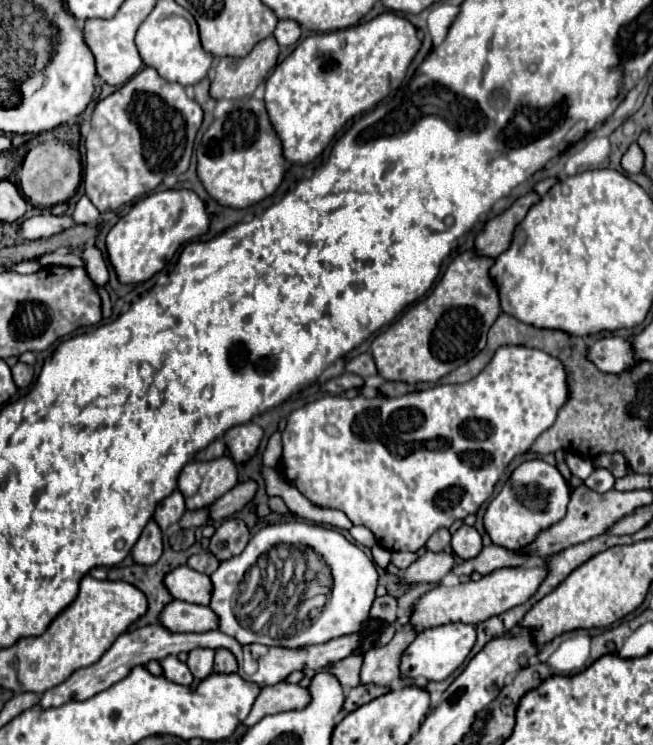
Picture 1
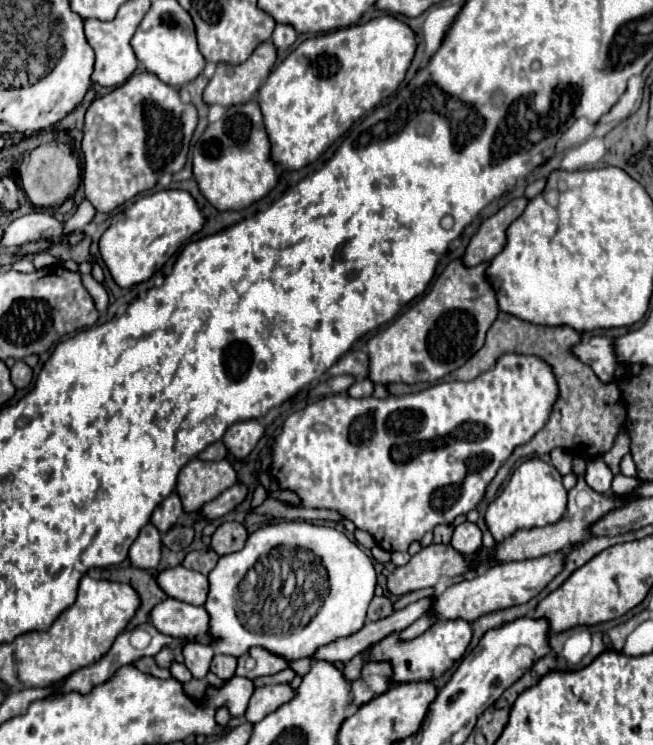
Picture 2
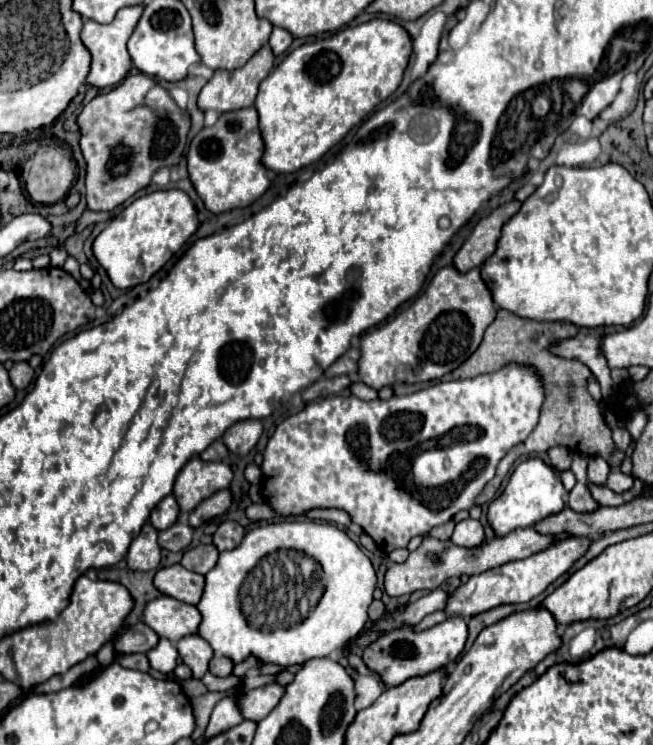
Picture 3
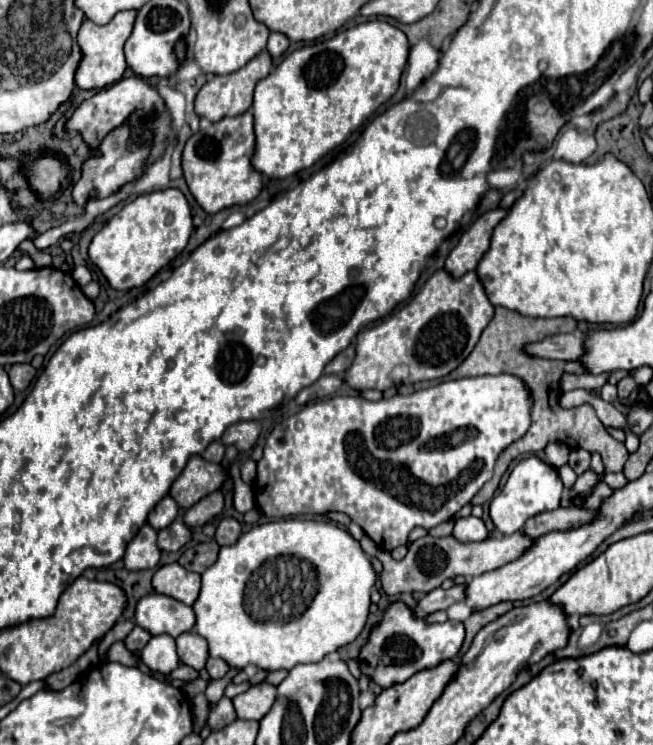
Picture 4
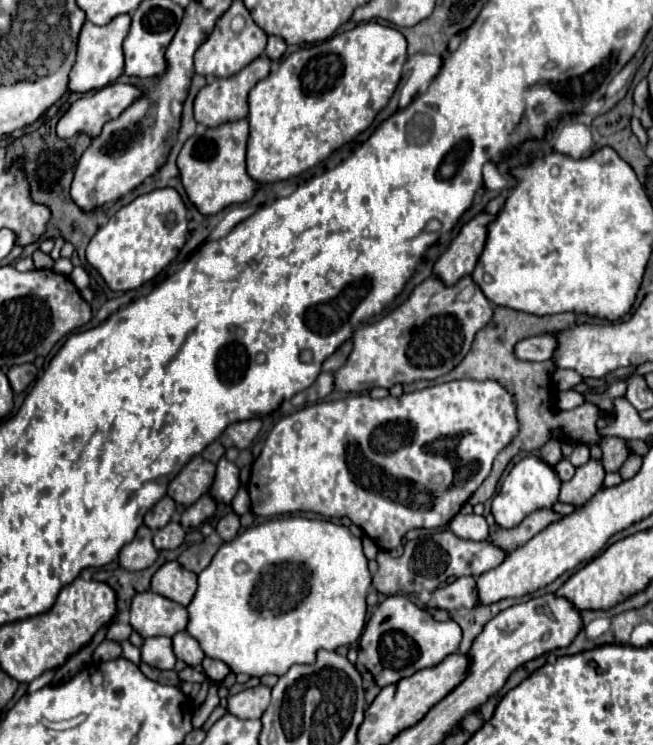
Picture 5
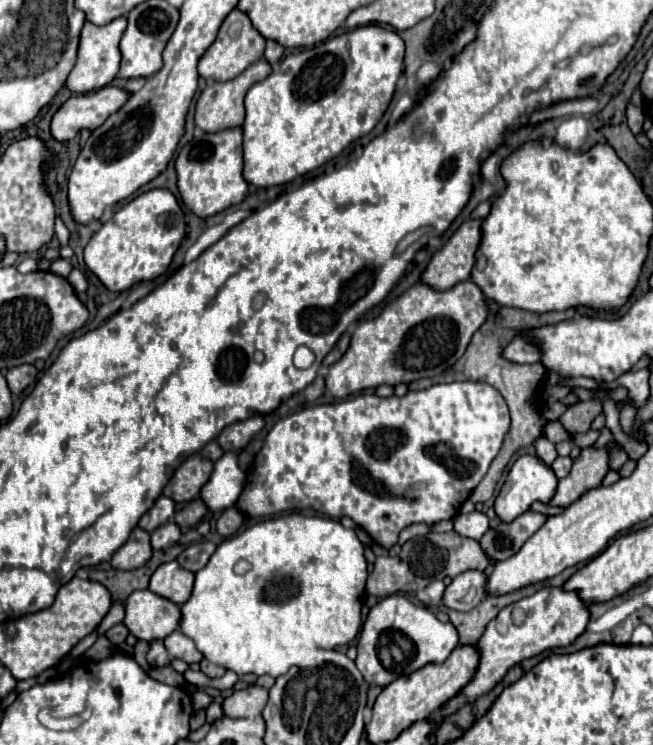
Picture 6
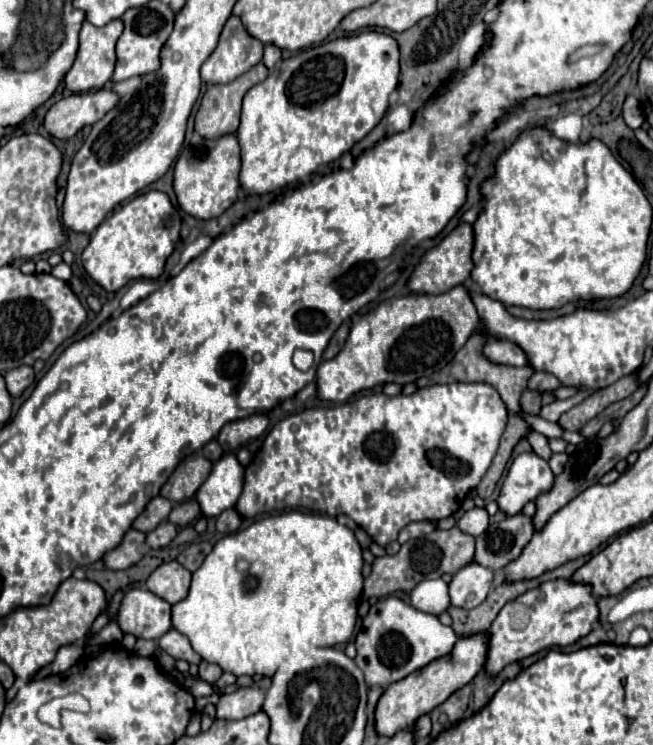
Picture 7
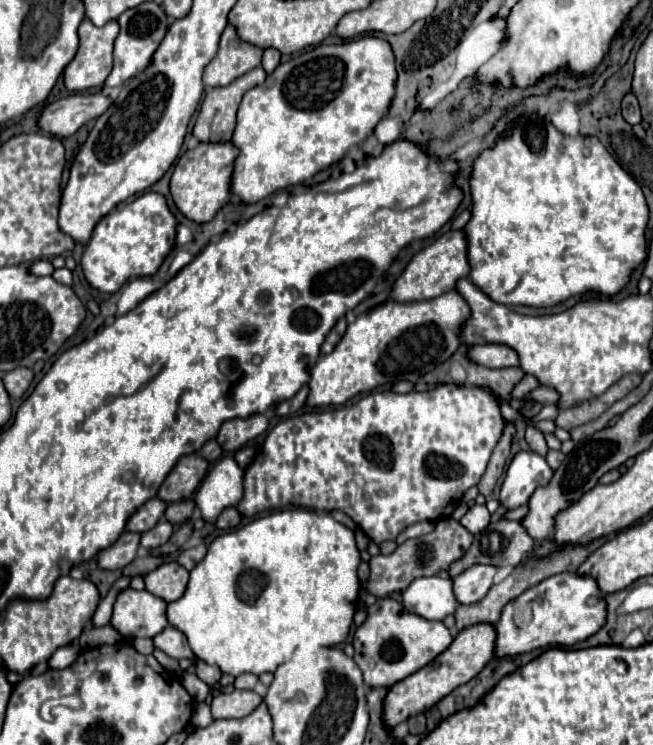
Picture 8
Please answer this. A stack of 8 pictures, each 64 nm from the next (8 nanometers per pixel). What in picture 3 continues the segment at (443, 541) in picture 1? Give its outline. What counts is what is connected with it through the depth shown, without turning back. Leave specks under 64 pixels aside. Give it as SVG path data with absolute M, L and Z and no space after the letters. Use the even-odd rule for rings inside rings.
M450 520L448 524L440 524L440 526L436 526L436 528L432 528L430 530L430 536L432 538L438 538L438 540L450 540L450 536L452 536L452 532L454 532L454 522Z

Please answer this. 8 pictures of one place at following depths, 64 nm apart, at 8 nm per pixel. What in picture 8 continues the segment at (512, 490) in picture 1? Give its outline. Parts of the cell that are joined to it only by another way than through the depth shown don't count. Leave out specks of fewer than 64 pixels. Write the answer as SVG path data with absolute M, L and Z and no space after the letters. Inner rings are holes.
M532 450L518 452L506 470L500 504L508 510L526 504L538 486L546 486L552 480L552 474L554 472L550 470L546 458L540 454Z

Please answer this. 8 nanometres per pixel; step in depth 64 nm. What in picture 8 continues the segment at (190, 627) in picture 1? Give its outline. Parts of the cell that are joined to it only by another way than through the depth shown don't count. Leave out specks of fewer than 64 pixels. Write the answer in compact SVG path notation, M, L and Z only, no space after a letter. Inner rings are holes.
M126 588L118 594L110 624L122 636L154 638L168 626L166 602L148 590Z

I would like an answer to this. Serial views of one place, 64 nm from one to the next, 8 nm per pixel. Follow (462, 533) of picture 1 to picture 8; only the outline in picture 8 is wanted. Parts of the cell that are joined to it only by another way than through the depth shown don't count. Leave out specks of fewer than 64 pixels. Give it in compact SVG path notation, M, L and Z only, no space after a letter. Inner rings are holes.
M478 504L470 506L468 512L460 520L460 524L472 534L482 532L488 526L488 522L490 522L490 512L486 510L486 506L478 506Z

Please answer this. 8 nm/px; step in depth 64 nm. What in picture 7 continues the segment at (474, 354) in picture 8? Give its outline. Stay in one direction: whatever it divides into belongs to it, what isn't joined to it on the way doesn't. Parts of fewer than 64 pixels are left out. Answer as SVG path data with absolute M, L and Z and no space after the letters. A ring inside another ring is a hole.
M494 338L492 342L488 342L484 348L484 354L488 356L488 360L496 364L508 364L508 366L526 366L528 364L526 352L518 344L504 340L504 338L502 340Z

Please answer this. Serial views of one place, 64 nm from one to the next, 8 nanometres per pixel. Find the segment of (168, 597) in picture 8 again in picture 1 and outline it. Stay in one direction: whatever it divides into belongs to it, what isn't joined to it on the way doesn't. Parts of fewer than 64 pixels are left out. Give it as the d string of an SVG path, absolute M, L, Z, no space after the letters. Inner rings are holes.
M178 566L166 576L166 588L176 600L208 606L212 600L212 580L210 576L192 570L190 566Z

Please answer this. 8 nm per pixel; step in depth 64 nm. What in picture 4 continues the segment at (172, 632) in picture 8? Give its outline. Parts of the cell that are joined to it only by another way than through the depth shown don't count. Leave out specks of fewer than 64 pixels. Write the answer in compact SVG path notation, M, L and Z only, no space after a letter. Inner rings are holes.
M186 632L180 634L176 638L176 646L178 646L178 658L192 666L196 672L206 668L206 660L208 660L208 642L198 636L196 632Z

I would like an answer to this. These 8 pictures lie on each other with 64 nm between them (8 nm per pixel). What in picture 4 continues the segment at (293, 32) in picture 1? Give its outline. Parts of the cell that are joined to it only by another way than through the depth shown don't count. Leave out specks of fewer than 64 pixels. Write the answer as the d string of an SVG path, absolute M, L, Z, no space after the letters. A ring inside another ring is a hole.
M272 32L270 38L268 38L268 46L266 46L266 48L268 48L268 52L270 52L272 58L278 58L280 54L286 52L288 44L290 44L290 40L288 40L286 34L282 34L282 32Z

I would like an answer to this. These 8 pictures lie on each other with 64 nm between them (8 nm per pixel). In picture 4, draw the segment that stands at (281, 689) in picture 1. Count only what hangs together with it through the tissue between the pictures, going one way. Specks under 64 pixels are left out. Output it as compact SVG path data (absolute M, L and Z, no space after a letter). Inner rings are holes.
M260 682L248 688L246 692L238 694L232 700L236 708L236 716L242 720L262 720L276 702L276 692L278 688L268 682Z

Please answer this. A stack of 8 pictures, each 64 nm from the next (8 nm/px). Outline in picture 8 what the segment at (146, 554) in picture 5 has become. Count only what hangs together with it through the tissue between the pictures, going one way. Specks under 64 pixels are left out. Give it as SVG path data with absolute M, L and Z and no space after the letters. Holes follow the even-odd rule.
M124 532L114 546L106 548L98 554L98 566L106 570L120 570L128 566L138 552L140 546L140 534L138 532Z

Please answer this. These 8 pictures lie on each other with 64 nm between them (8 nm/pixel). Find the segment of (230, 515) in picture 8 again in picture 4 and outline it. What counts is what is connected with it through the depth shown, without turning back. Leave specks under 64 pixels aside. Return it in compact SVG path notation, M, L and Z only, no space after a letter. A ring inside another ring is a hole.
M224 518L218 524L214 538L216 538L216 542L220 546L232 546L240 538L240 534L242 534L242 524L238 520L234 520L234 518Z

